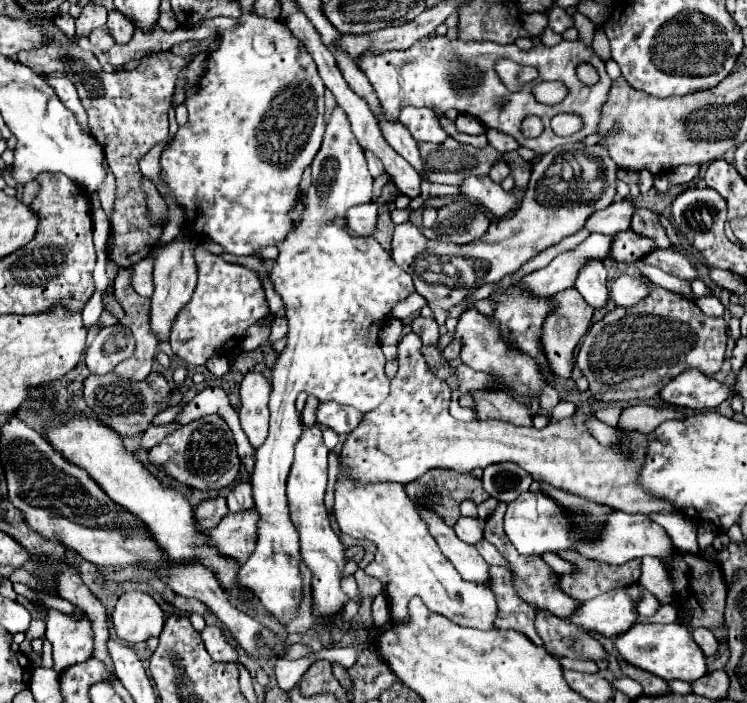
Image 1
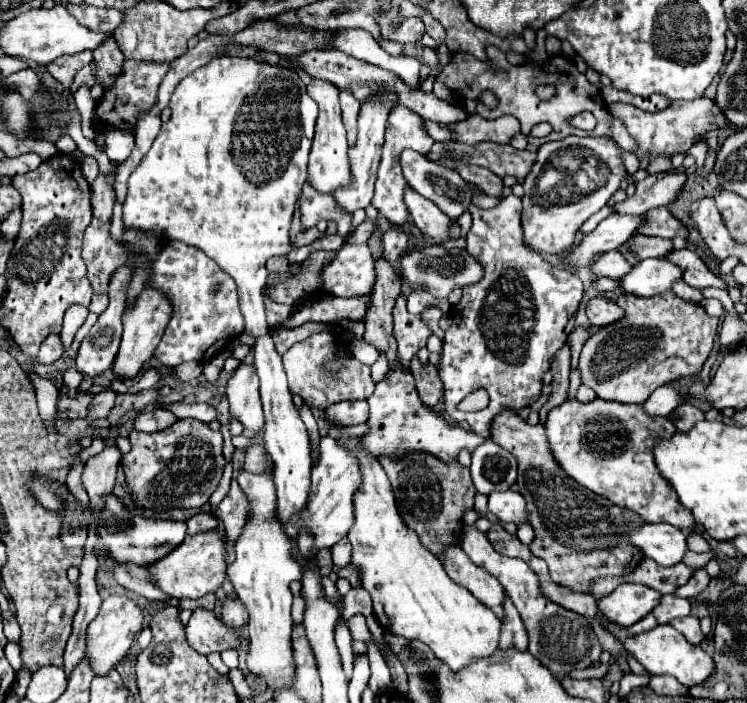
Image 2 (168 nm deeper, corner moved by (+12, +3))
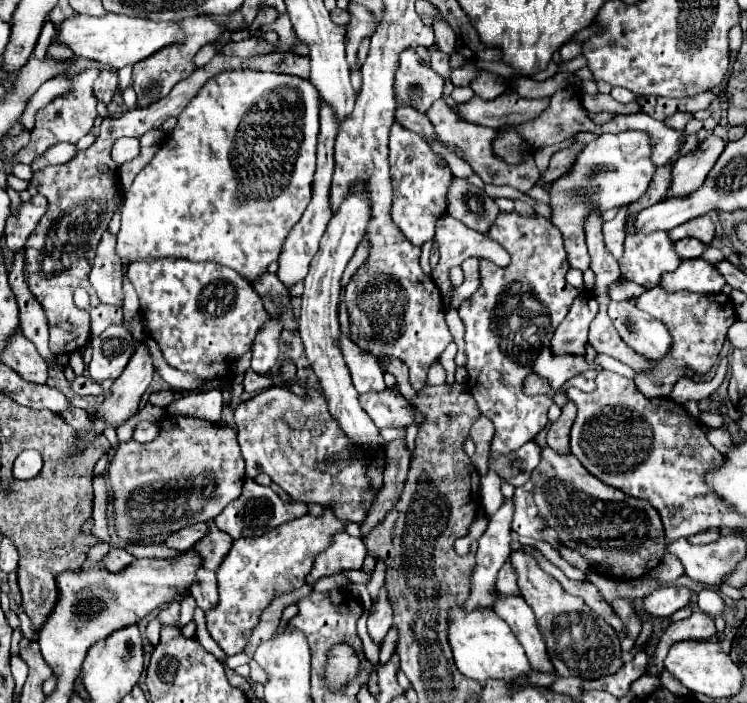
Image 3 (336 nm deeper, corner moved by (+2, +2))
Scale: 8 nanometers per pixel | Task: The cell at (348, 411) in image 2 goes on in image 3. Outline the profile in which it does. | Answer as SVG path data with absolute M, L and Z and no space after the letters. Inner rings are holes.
M390 389L382 393L364 393L360 395L360 403L378 429L408 427L414 421L422 423L422 417L416 411L410 411L408 401Z

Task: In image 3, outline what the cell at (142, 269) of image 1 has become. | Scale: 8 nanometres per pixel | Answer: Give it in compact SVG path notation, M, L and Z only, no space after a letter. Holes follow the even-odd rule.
M110 325L100 337L92 339L92 361L88 365L90 377L98 383L106 379L116 379L130 355L134 353L136 343L124 325Z

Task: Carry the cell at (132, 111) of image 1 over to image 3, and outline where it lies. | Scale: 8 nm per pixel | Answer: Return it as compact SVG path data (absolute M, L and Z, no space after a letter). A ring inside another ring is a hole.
M106 231L98 243L90 283L102 303L122 305L122 261L116 253L116 235L110 231Z

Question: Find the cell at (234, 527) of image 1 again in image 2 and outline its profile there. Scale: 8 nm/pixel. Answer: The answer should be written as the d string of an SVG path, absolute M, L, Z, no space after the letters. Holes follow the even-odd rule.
M204 532L204 534L186 534L184 542L176 546L168 556L160 558L146 568L150 574L150 582L156 584L166 596L172 598L202 598L206 592L216 590L226 578L226 538L220 538L220 532Z

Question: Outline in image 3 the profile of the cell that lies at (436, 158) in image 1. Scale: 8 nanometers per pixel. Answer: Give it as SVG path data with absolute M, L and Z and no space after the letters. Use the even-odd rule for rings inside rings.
M572 145L568 149L556 151L550 157L548 169L540 173L540 181L544 181L546 185L550 185L554 179L566 175L566 171L570 171L570 163L574 163L574 155L578 155L578 149L582 149L582 145Z

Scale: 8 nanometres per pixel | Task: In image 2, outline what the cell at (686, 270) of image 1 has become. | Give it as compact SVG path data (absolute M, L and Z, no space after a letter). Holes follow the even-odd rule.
M674 250L666 256L668 260L672 260L674 264L678 264L684 270L684 282L694 286L694 288L728 288L728 282L722 280L720 276L716 276L706 264L704 260L692 252L692 250Z

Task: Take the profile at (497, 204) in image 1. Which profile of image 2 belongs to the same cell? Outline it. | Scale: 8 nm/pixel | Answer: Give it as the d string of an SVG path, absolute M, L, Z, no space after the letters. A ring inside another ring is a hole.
M514 194L500 200L496 208L480 210L470 206L472 228L468 232L468 252L482 264L484 276L472 286L464 286L464 294L456 306L452 306L452 326L444 334L444 350L440 354L440 378L444 382L446 412L456 422L468 422L476 434L490 440L492 418L502 410L520 412L522 408L534 404L544 386L544 374L550 370L554 354L566 344L566 322L578 310L584 296L582 280L570 270L556 268L548 264L542 254L532 250L524 242L524 230L520 226L522 202ZM478 388L486 388L490 394L490 404L482 412L458 412L462 398Z

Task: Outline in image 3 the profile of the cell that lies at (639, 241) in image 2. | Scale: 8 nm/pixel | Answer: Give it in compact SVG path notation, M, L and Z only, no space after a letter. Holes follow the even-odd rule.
M680 239L674 243L674 249L682 259L694 259L702 255L704 243L700 243L698 239Z

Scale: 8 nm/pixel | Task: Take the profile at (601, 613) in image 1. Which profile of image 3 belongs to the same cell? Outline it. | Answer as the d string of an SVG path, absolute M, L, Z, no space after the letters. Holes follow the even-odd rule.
M664 585L656 591L652 591L650 595L646 595L642 599L642 607L644 613L650 617L670 617L674 611L678 611L680 607L686 607L690 601L690 589L688 587L670 587Z

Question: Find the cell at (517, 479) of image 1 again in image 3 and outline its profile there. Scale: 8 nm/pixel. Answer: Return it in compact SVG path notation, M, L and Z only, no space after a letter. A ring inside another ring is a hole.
M528 441L520 449L510 451L506 455L490 453L488 469L496 471L496 475L502 481L508 481L520 473L532 473L538 461L540 461L540 447L534 441Z

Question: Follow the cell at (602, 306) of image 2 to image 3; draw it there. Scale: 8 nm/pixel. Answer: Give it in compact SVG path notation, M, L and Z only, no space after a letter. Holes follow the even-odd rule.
M610 301L608 315L628 347L648 359L660 359L670 347L668 329L648 313L634 307L634 301Z

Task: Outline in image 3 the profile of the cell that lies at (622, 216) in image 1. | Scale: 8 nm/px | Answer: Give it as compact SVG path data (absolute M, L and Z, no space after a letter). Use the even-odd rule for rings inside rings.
M710 135L696 153L680 157L672 165L672 179L670 179L666 199L686 197L690 193L698 191L698 187L704 183L706 175L714 167L716 159L724 151L724 145L726 145L724 139L720 139L716 135Z

